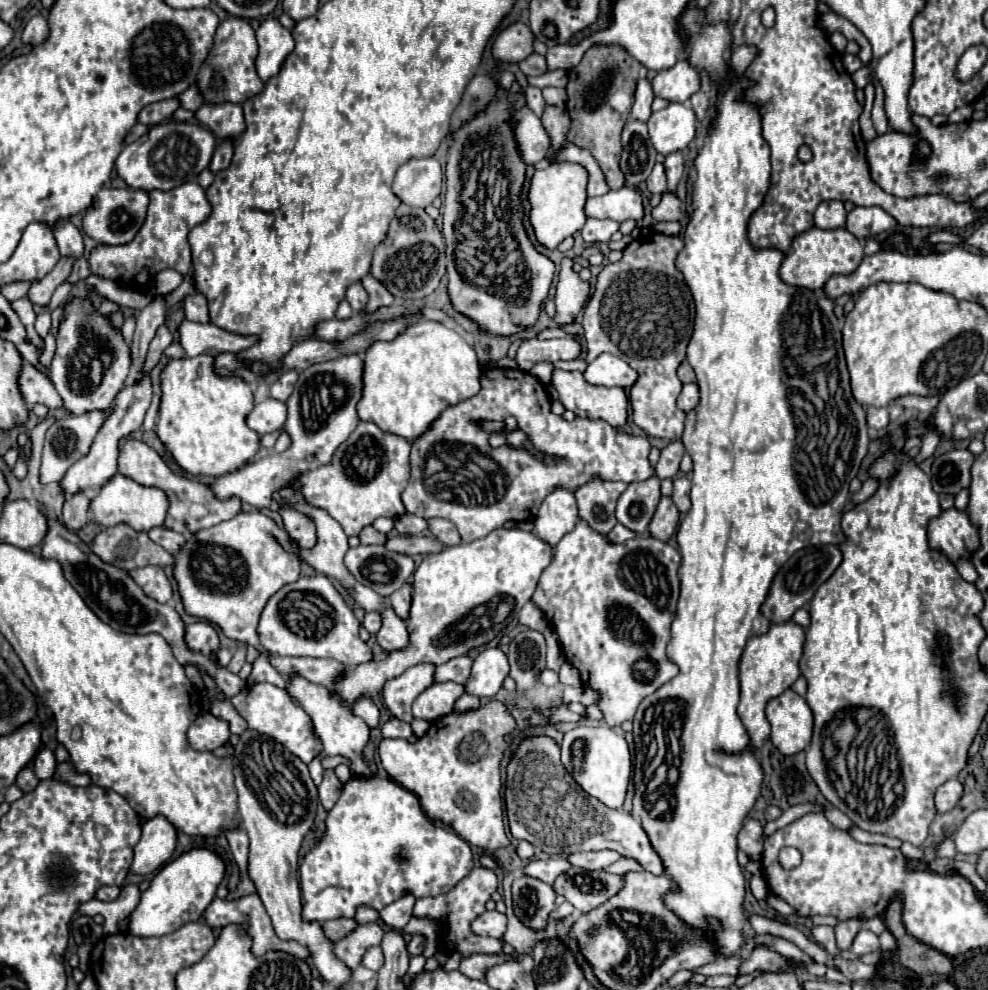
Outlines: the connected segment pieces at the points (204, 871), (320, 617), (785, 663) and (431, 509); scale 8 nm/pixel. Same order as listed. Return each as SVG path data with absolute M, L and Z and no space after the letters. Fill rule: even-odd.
M198 848L182 854L180 858L158 870L150 888L142 892L138 908L128 918L128 932L142 938L164 936L178 930L182 924L200 920L206 906L214 900L216 888L222 882L222 878L224 862L212 850Z
M324 574L300 576L296 582L280 588L268 600L258 624L260 642L270 654L332 658L346 666L358 666L372 660L372 652L368 644L360 640L358 630L360 622L354 616L354 610ZM292 588L300 590L292 592Z
M788 620L782 624L772 624L770 630L762 636L752 636L744 648L742 660L740 660L740 706L738 706L738 716L742 718L750 740L752 748L760 748L764 740L770 736L770 724L766 720L764 708L766 704L780 696L786 688L790 688L796 678L800 676L798 662L802 658L804 650L804 628L798 626L796 622Z
M490 366L482 372L480 380L482 388L474 398L446 408L432 428L414 440L410 454L412 474L402 494L410 514L446 518L456 524L462 542L472 542L488 536L494 528L502 528L506 522L534 520L538 514L538 496L542 504L558 488L576 492L592 478L630 484L654 476L654 468L648 462L650 442L644 436L626 434L618 428L612 430L604 420L576 418L568 422L552 414L546 386L530 372ZM508 416L516 418L518 428L526 432L538 452L558 460L548 464L538 460L534 452L510 444L492 448L482 422L502 422Z

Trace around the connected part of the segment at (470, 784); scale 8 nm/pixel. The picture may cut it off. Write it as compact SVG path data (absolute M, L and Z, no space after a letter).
M490 700L488 704L482 704L474 710L452 712L448 716L434 720L426 736L422 736L414 744L410 744L404 738L382 740L378 746L378 754L380 754L384 770L392 776L392 780L420 798L422 810L428 814L430 820L452 826L454 832L468 844L474 844L484 850L496 850L496 848L508 846L508 838L506 838L504 822L502 822L500 762L508 748L506 736L510 736L514 728L516 728L516 720L512 718L510 710L502 702Z

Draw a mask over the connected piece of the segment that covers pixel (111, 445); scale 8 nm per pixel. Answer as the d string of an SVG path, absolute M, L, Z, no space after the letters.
M142 378L138 384L126 384L120 394L116 396L116 402L114 402L114 412L106 418L100 434L96 436L88 456L84 456L82 460L78 460L76 464L70 466L70 470L66 472L66 476L62 478L60 482L60 488L62 488L62 494L64 496L72 496L72 494L78 494L78 492L86 492L86 490L100 490L118 470L118 442L120 438L124 436L130 436L134 430L138 430L142 426L142 420L144 420L144 414L150 406L150 400L152 400L152 384L150 384L150 378Z

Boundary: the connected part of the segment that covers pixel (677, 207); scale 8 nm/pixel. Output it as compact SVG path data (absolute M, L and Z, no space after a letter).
M664 192L662 202L652 210L654 220L666 222L666 220L680 220L682 218L682 204L672 192Z

